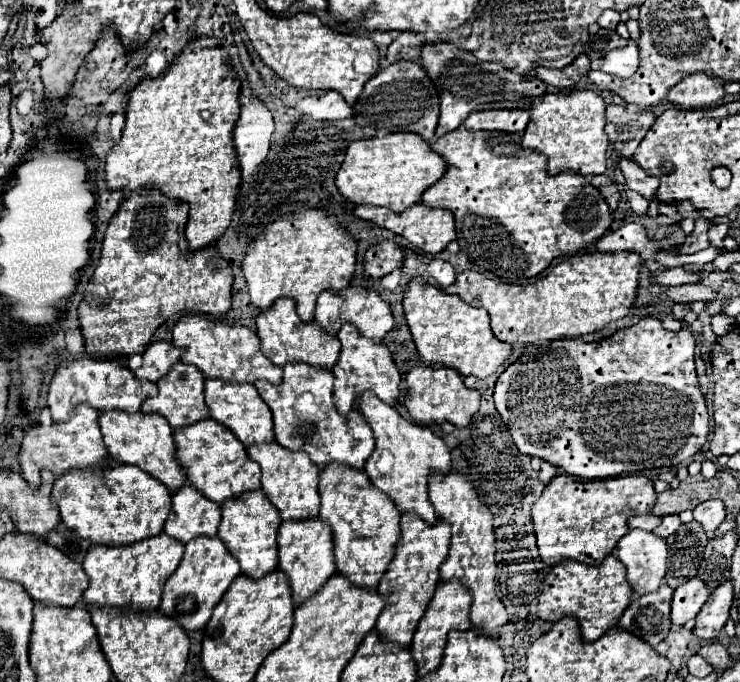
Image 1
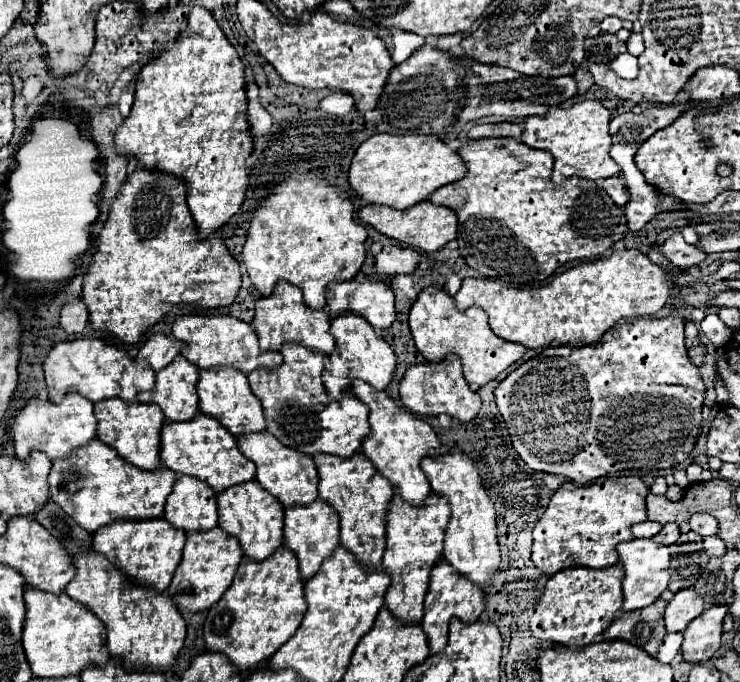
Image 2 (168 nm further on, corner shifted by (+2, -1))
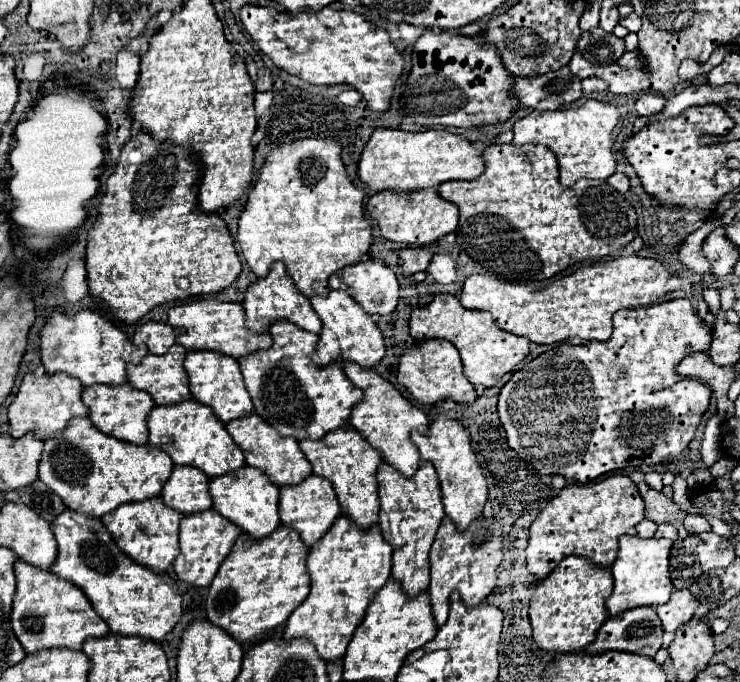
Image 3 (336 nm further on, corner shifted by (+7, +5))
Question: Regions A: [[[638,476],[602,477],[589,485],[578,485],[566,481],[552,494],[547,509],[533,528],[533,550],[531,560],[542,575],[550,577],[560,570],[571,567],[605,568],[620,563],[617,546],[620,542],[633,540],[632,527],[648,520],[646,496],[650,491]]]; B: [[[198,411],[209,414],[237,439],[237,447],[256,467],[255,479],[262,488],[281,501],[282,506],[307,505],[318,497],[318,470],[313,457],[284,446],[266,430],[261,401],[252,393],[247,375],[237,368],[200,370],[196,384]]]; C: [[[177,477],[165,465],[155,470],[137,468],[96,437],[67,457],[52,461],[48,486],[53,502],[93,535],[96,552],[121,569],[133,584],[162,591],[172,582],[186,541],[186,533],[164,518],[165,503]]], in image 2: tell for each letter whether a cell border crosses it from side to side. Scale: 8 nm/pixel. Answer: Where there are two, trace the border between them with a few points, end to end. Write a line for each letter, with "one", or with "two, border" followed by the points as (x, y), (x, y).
A: one
B: two, border (265, 429), (243, 433), (236, 437)
C: two, border (163, 517), (111, 521), (103, 525), (94, 535)

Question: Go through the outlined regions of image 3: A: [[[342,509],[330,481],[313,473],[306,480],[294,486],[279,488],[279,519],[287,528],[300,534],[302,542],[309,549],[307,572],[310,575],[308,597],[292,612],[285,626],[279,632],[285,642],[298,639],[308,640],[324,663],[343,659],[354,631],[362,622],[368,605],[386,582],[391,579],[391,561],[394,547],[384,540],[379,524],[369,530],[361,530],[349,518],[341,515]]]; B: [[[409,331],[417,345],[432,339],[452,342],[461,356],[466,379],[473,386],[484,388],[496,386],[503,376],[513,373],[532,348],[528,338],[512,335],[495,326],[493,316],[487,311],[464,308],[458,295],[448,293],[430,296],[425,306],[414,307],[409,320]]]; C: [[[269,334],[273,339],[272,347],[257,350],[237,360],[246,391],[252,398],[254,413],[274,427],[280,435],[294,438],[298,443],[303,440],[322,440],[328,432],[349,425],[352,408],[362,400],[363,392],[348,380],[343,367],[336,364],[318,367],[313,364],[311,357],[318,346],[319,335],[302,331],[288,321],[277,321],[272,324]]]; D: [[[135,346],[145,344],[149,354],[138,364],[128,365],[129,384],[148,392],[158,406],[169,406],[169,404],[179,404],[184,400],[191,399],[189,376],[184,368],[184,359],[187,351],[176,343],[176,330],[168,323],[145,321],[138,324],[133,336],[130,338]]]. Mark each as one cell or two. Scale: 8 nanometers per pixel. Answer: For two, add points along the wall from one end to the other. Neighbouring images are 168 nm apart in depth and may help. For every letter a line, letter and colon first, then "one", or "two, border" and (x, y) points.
A: two, border (340, 514), (325, 532), (309, 549)
B: one
C: one
D: two, border (175, 343), (164, 353), (149, 353)

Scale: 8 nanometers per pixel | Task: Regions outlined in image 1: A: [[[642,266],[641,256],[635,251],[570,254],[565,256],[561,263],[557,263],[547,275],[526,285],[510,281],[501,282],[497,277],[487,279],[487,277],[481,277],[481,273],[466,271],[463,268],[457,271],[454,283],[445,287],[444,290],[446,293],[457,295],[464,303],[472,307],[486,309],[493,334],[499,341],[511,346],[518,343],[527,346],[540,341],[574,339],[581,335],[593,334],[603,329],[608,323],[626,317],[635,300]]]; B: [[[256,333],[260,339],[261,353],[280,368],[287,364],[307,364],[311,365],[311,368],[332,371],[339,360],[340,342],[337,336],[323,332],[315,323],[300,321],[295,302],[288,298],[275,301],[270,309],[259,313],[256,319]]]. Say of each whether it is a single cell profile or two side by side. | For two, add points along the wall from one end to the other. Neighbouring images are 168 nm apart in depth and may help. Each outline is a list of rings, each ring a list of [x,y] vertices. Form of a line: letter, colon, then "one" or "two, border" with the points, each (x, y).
A: one
B: one

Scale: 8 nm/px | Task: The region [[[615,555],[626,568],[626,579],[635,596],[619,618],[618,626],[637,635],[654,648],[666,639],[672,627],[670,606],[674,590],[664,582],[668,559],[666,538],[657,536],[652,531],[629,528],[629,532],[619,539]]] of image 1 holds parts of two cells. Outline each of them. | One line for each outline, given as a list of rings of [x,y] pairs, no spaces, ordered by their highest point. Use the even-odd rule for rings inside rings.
[[[629,528],[629,532],[619,539],[615,550],[616,557],[626,568],[626,579],[631,585],[634,596],[645,595],[659,589],[667,572],[668,545],[666,538],[655,535],[655,532]]]
[[[662,582],[659,589],[632,598],[618,626],[637,635],[651,647],[666,639],[672,627],[670,606],[674,590]]]

